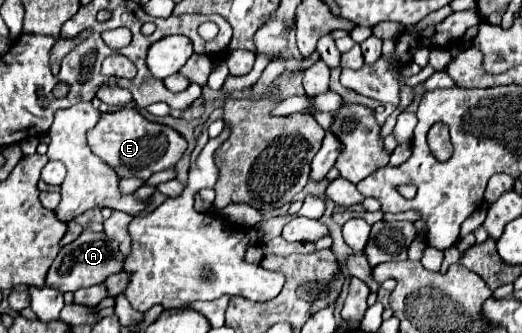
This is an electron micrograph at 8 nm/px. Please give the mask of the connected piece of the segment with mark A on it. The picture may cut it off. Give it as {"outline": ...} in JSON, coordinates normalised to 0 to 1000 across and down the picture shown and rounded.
{"outline":[[[159,691],[159,703],[144,727],[113,751],[105,787],[90,817],[86,859],[109,865],[117,877],[144,877],[151,865],[170,865],[178,853],[190,853],[205,829],[224,823],[232,811],[236,811],[236,769],[228,757],[228,733],[220,721],[209,721],[201,703]]]}

